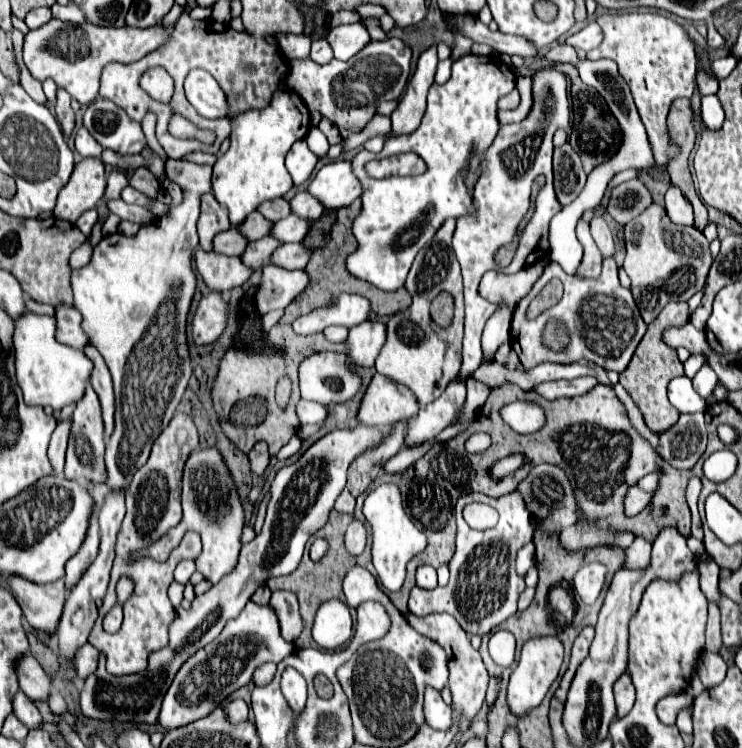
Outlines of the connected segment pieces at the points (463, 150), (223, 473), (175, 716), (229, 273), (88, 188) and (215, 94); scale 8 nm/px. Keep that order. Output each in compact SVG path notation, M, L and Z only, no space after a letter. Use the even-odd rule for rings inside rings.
M464 55L452 65L452 77L444 83L438 85L434 83L428 91L428 107L422 117L420 127L410 133L410 135L400 135L396 139L388 139L384 143L384 149L380 153L370 153L362 149L354 159L352 167L356 177L360 177L360 183L364 185L362 193L362 211L354 221L354 237L358 239L358 249L346 259L346 267L352 275L380 287L382 291L396 291L404 287L408 269L416 257L416 253L426 245L434 233L442 227L446 219L460 219L476 211L472 191L466 185L466 171L468 163L472 161L474 155L484 155L492 141L498 135L500 123L498 123L498 99L508 95L516 87L516 75L514 71L496 55L488 57L478 57L478 55ZM412 151L420 155L426 163L426 173L416 175L416 177L386 177L386 179L374 179L366 173L366 163L372 159L382 159L390 157L396 153L406 153Z
M216 447L196 449L190 453L184 465L184 477L182 477L182 507L184 507L182 521L176 527L172 527L162 539L152 543L148 549L140 549L138 553L132 553L132 561L140 557L150 557L154 561L166 561L170 551L178 545L178 541L182 541L184 533L196 531L202 537L202 553L196 559L196 569L204 575L204 579L216 585L224 573L234 569L240 547L242 547L240 539L242 539L242 529L244 529L244 507L238 495L238 487L232 479L232 473L222 453Z
M248 601L240 617L228 621L222 633L204 649L196 651L176 673L170 689L164 695L162 709L160 709L160 725L166 729L176 729L188 725L214 709L214 703L222 701L236 689L244 687L250 679L254 669L262 663L280 663L294 651L294 645L282 639L278 615L272 605L258 605Z
M196 251L194 263L210 291L232 291L252 277L252 269L242 263L242 257L228 257L220 253Z
M82 159L58 193L54 215L56 219L64 219L74 223L82 213L94 209L102 199L106 189L106 173L104 163L100 159Z
M192 69L184 81L186 99L204 117L226 115L226 99L217 81L208 73L196 73Z

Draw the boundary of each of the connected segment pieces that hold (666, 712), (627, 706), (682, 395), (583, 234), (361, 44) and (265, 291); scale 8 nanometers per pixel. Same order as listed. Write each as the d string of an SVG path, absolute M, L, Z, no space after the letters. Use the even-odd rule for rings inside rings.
M686 693L662 697L662 723L674 725L678 711L684 709L684 707L688 707L690 703L692 703L692 697L688 697Z
M624 671L618 681L614 683L614 697L616 697L616 707L618 707L618 717L624 717L632 709L632 679L628 677L628 671Z
M686 375L670 381L668 399L680 413L696 413L706 409L706 401L694 391L692 379L688 379Z
M584 219L578 220L578 233L580 233L580 243L584 245L584 261L578 269L578 275L598 277L602 271L602 255L590 235L590 225Z
M362 23L340 25L336 29L330 29L326 33L326 39L336 53L336 59L340 61L348 61L370 43L370 35Z
M264 265L262 285L256 293L258 313L264 315L274 309L286 309L304 289L308 287L310 277L306 271L290 271L278 265Z

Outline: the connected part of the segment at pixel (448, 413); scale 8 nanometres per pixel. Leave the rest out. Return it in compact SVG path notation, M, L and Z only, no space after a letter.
M452 381L436 401L426 405L426 409L420 409L416 417L408 419L406 447L434 439L442 429L452 425L452 421L460 417L464 401L466 385L462 381Z

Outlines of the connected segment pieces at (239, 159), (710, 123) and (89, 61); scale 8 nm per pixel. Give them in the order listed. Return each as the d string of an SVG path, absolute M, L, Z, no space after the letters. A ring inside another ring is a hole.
M276 91L268 107L242 113L232 121L230 149L216 159L212 175L212 193L216 201L228 209L232 227L242 225L244 219L264 201L284 197L292 189L292 179L284 167L284 157L296 141L308 135L308 131L308 107L294 91Z
M716 95L702 97L702 119L704 119L706 129L710 129L710 131L720 131L722 129L724 111L722 111L722 105L720 105Z
M50 19L46 25L30 31L24 37L24 63L38 81L52 77L56 85L66 89L80 105L88 105L98 99L100 73L108 61L132 63L160 49L168 39L170 29L162 23L154 25L152 29L132 29L132 27L100 27L92 23L68 25L60 19Z

